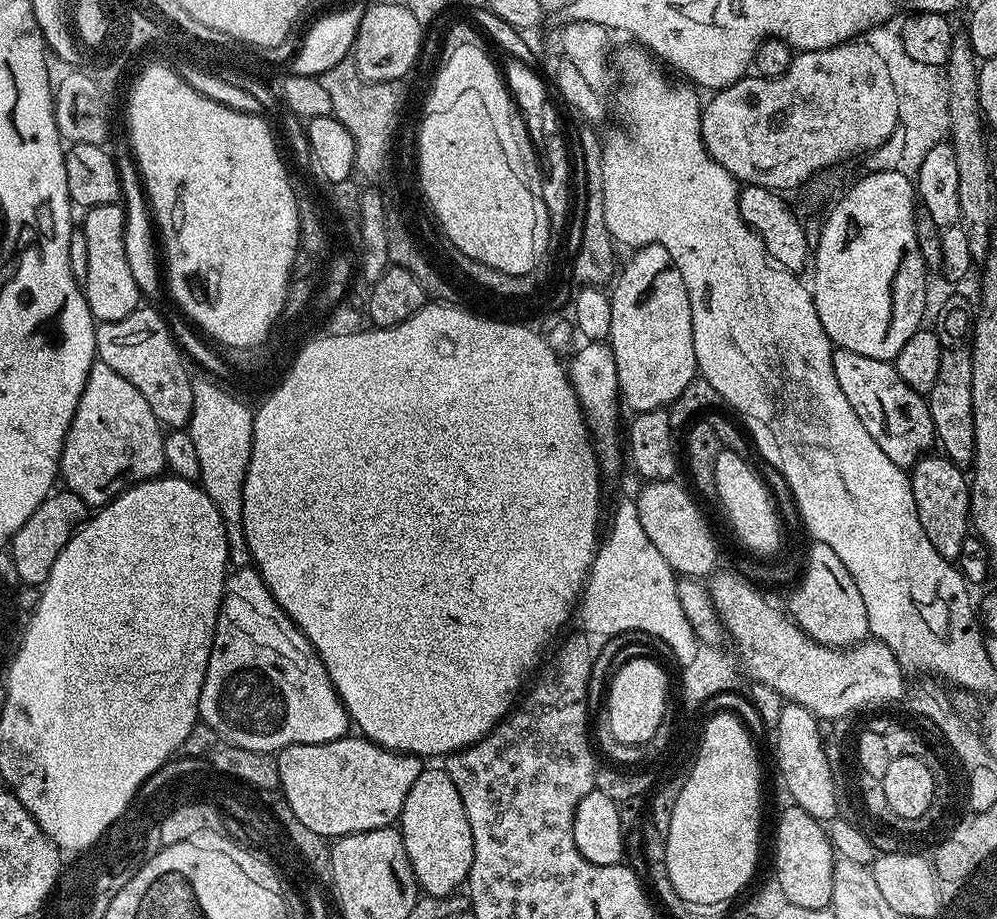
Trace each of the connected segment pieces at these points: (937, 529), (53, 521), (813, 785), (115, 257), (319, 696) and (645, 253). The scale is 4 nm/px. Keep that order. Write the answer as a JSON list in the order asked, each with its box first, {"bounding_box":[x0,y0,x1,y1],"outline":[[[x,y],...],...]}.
[{"bounding_box":[910,454,972,561],"outline":[[[925,454],[910,469],[914,506],[918,506],[918,522],[926,530],[926,538],[934,542],[934,550],[947,560],[955,561],[962,550],[962,542],[970,535],[972,494],[965,469],[943,454]]]},{"bounding_box":[10,490,89,586],"outline":[[[56,490],[46,497],[42,506],[38,506],[38,510],[35,510],[29,519],[22,522],[22,526],[10,537],[10,555],[18,578],[23,584],[43,586],[48,581],[48,575],[58,554],[62,554],[66,542],[70,542],[76,529],[89,515],[89,505],[84,504],[82,498],[78,498],[78,494]]]},{"bounding_box":[774,702,838,822],"outline":[[[788,702],[783,705],[781,718],[774,729],[776,735],[776,768],[780,771],[779,779],[788,787],[787,795],[795,807],[806,810],[814,819],[831,822],[837,819],[838,797],[834,774],[827,762],[827,750],[823,748],[818,736],[819,720],[810,710]]]},{"bounding_box":[82,205,142,324],"outline":[[[125,205],[94,206],[83,213],[82,230],[86,234],[86,278],[82,282],[84,297],[92,311],[93,320],[105,324],[126,318],[141,307],[142,295],[133,271],[126,262],[124,231],[126,230]]]},{"bounding_box":[199,566,350,754],"outline":[[[240,566],[229,571],[228,581],[224,583],[224,601],[220,604],[220,617],[216,620],[216,633],[212,639],[210,658],[208,659],[206,674],[202,682],[199,719],[203,723],[209,724],[222,739],[230,741],[231,744],[237,744],[240,748],[245,748],[246,750],[267,752],[269,754],[279,753],[280,749],[291,744],[321,744],[322,742],[330,742],[349,735],[350,721],[348,711],[345,710],[344,703],[340,701],[334,686],[330,682],[330,674],[326,674],[326,666],[316,657],[312,644],[304,637],[303,632],[280,609],[278,602],[270,594],[264,577],[256,571],[255,567]]]},{"bounding_box":[608,244,698,413],"outline":[[[644,244],[631,255],[625,264],[623,261],[610,288],[612,305],[608,340],[614,362],[617,363],[619,399],[624,404],[628,403],[633,413],[655,412],[671,406],[674,398],[678,398],[678,394],[682,394],[682,390],[686,390],[686,386],[690,386],[690,382],[698,376],[690,298],[686,294],[686,282],[682,282],[682,274],[678,274],[670,254],[661,244]]]}]

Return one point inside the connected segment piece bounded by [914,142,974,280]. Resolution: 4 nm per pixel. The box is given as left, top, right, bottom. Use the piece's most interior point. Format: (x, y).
(936, 181)

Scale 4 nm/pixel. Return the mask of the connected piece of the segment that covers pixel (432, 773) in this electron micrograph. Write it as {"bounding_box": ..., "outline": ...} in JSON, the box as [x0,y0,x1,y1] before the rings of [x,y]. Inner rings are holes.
{"bounding_box":[398,767,474,896],"outline":[[[425,767],[418,782],[410,786],[400,811],[398,827],[419,891],[426,896],[450,896],[467,881],[470,862],[474,858],[474,838],[470,834],[470,818],[462,806],[462,794],[443,767]]]}

